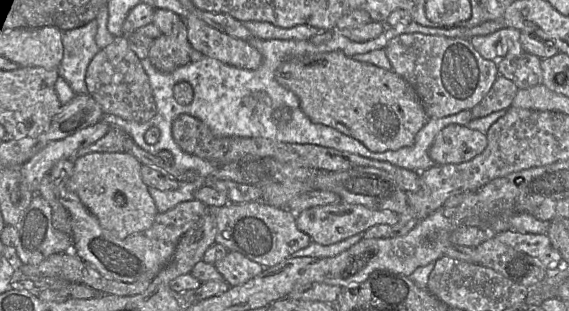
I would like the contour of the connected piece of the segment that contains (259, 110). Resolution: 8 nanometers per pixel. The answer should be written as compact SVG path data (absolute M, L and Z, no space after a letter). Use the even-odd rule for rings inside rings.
M412 21L409 24L397 24L392 27L387 27L380 36L365 42L350 40L338 31L333 33L331 39L319 44L313 44L309 40L275 39L263 41L264 39L250 38L247 41L252 46L256 47L263 56L262 65L255 70L238 68L225 64L218 59L204 56L202 59L194 62L191 61L170 73L164 73L157 70L149 58L145 58L141 61L143 68L149 76L150 85L154 94L157 106L155 116L144 123L124 120L115 115L106 116L110 124L123 129L132 137L134 142L145 151L153 155L158 155L160 151L167 150L173 155L176 170L184 172L193 170L204 178L209 177L213 170L219 166L201 159L198 156L184 152L175 142L172 136L172 124L175 118L181 114L188 114L200 119L208 126L210 131L218 137L260 137L283 143L319 145L358 154L369 159L385 161L394 166L421 173L436 165L429 156L429 149L435 136L450 124L467 125L473 119L470 110L464 110L442 118L429 118L415 136L414 143L410 146L398 150L372 152L360 141L341 133L335 128L312 122L302 111L299 98L292 91L277 82L275 79L275 71L284 60L295 56L341 51L346 56L352 57L355 54L385 49L394 37L404 33L462 37L464 31L464 27L451 29L447 29L447 27L427 27ZM179 82L188 82L192 86L194 97L190 104L180 104L174 98L173 88ZM153 126L160 129L161 135L157 143L149 144L145 140L145 134Z

